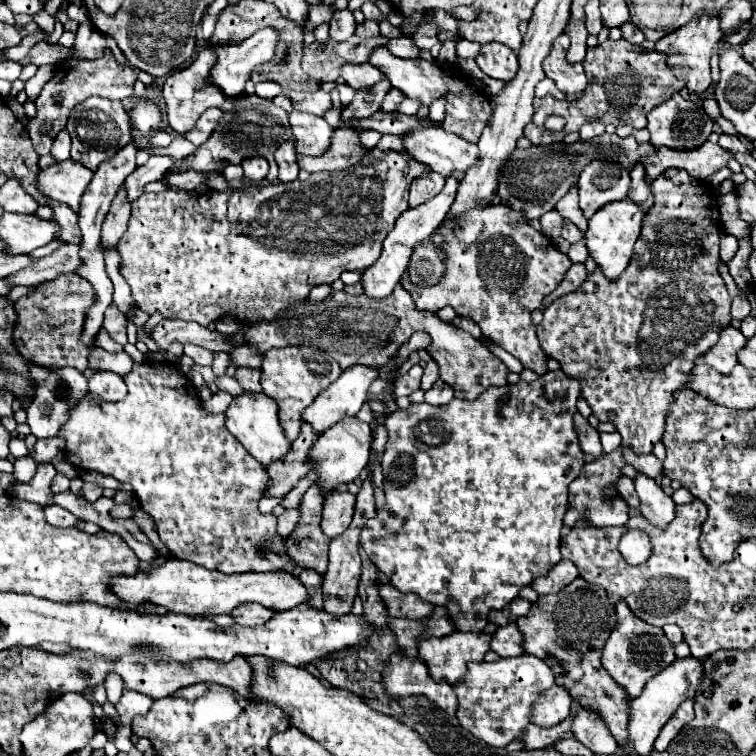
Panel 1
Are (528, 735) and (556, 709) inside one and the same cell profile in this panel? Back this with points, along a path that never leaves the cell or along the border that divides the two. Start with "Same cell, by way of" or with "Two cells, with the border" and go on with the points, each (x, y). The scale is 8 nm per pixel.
Two cells, with the border (531, 723), (541, 727), (555, 727), (556, 724), (567, 719), (570, 715), (571, 705), (574, 700)

